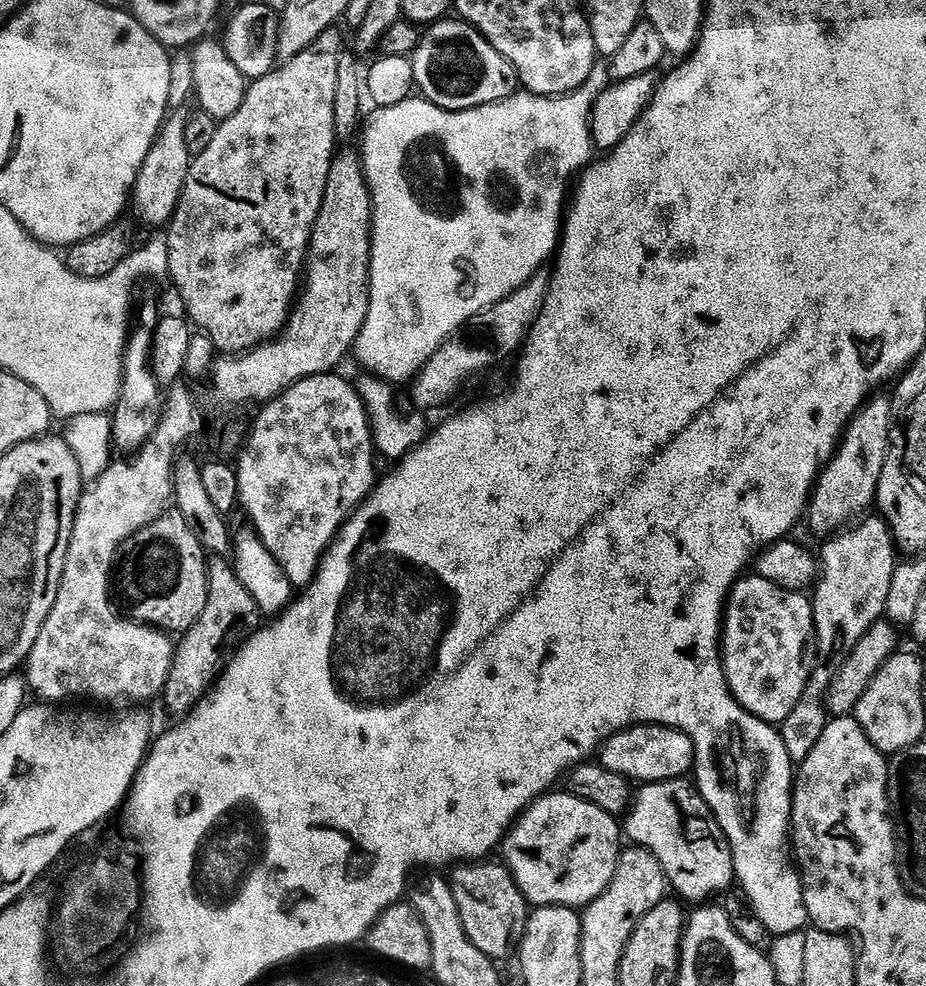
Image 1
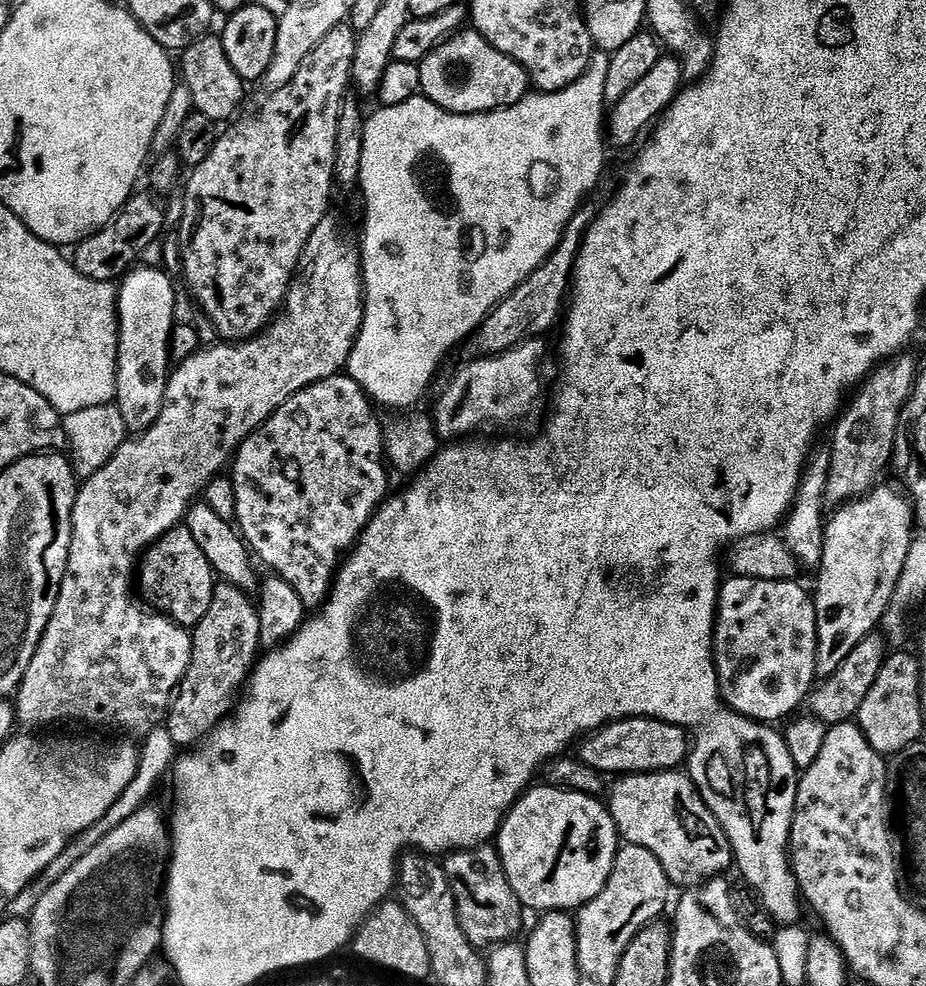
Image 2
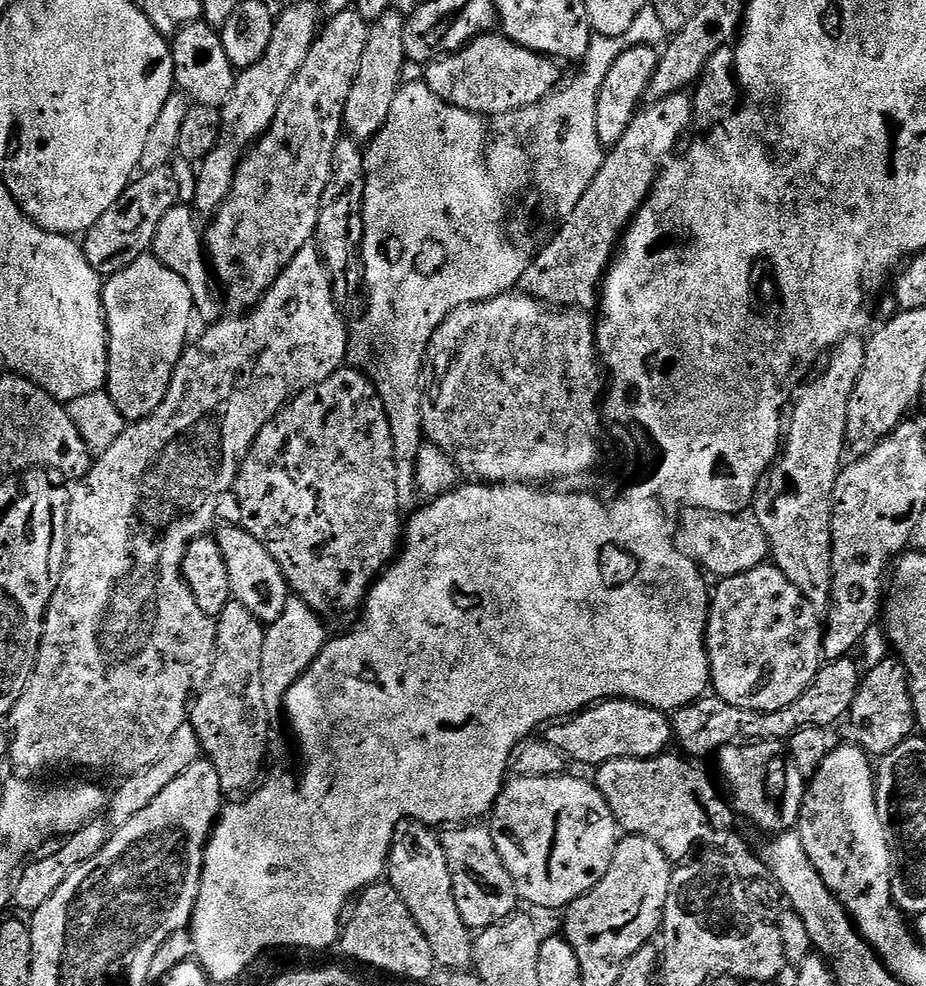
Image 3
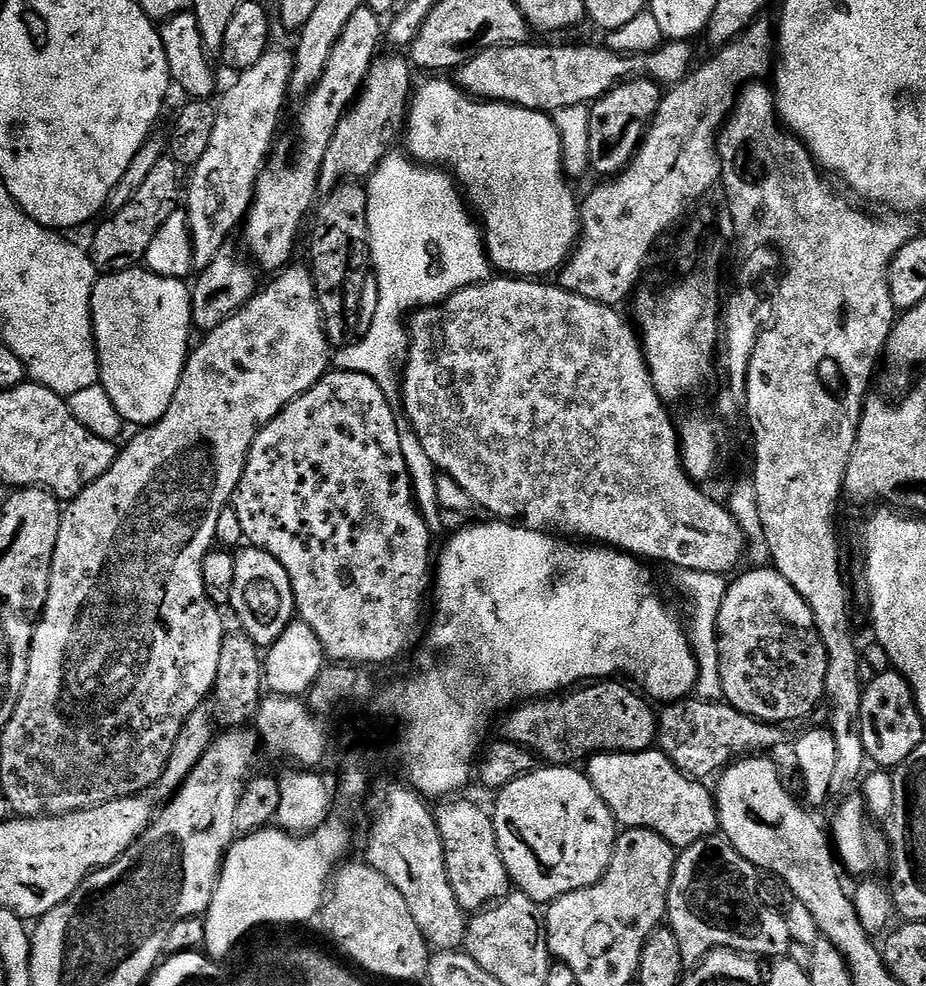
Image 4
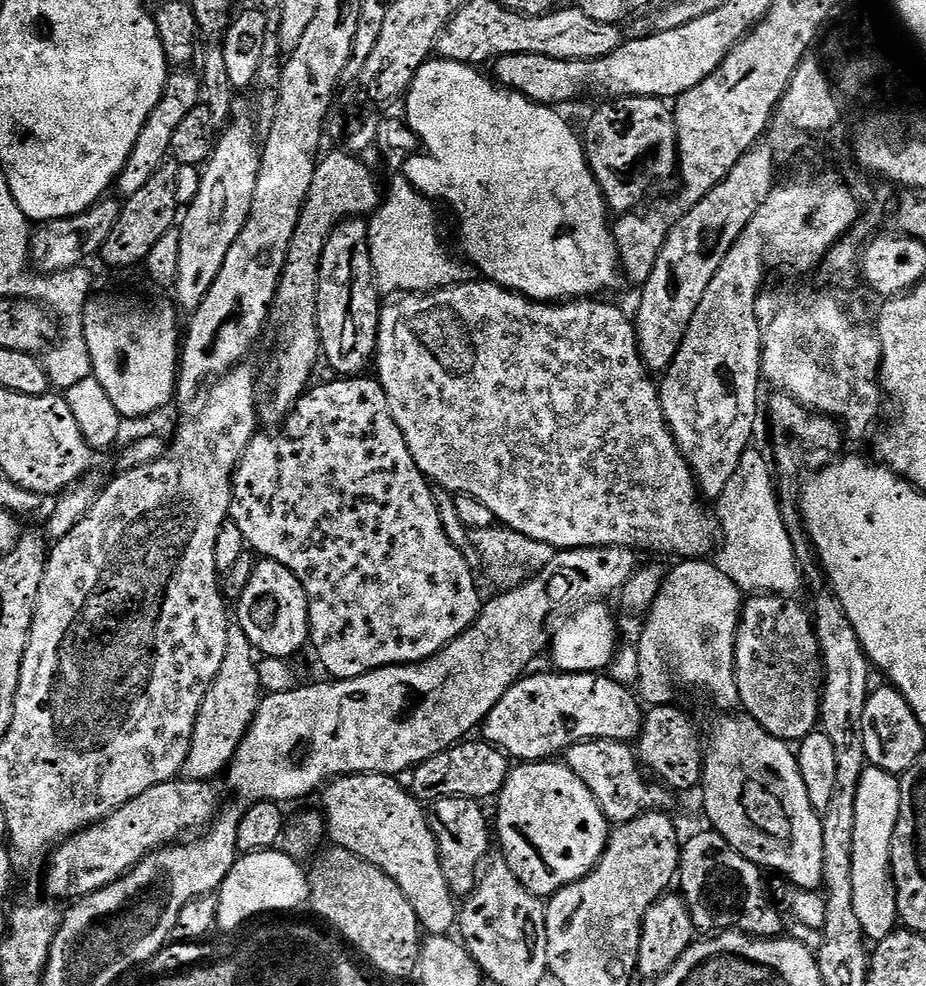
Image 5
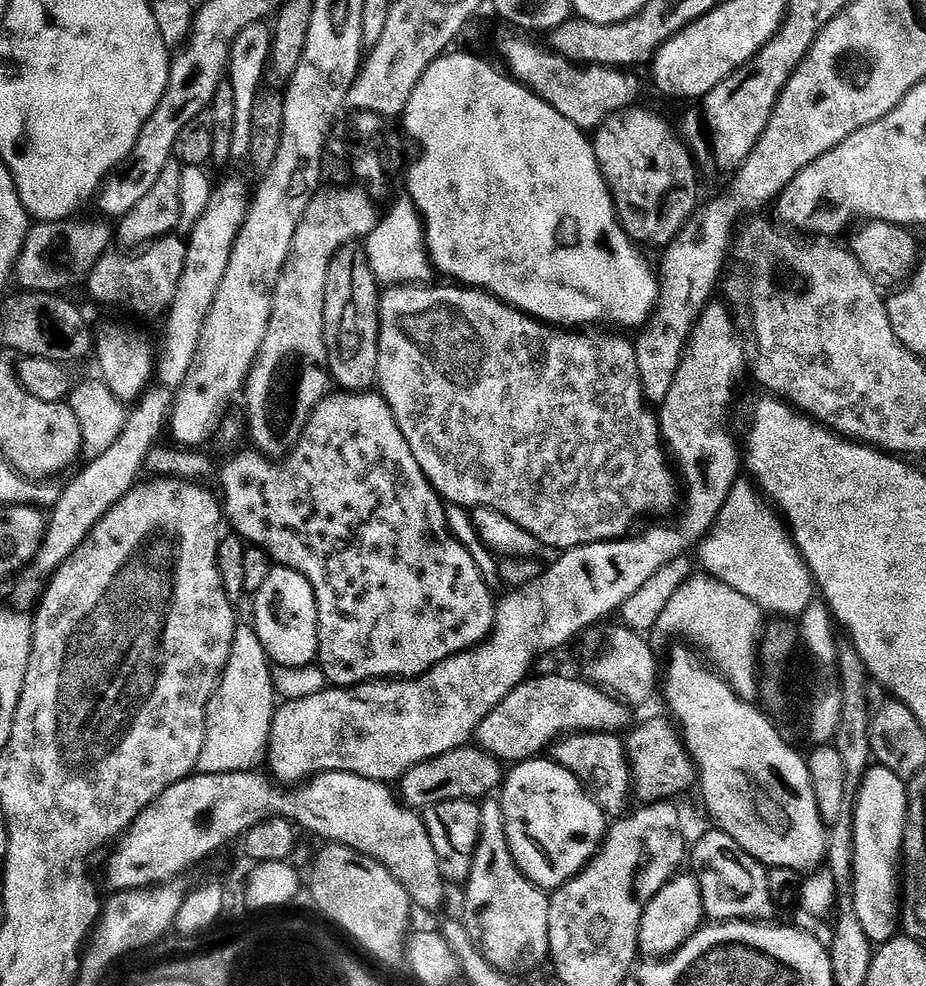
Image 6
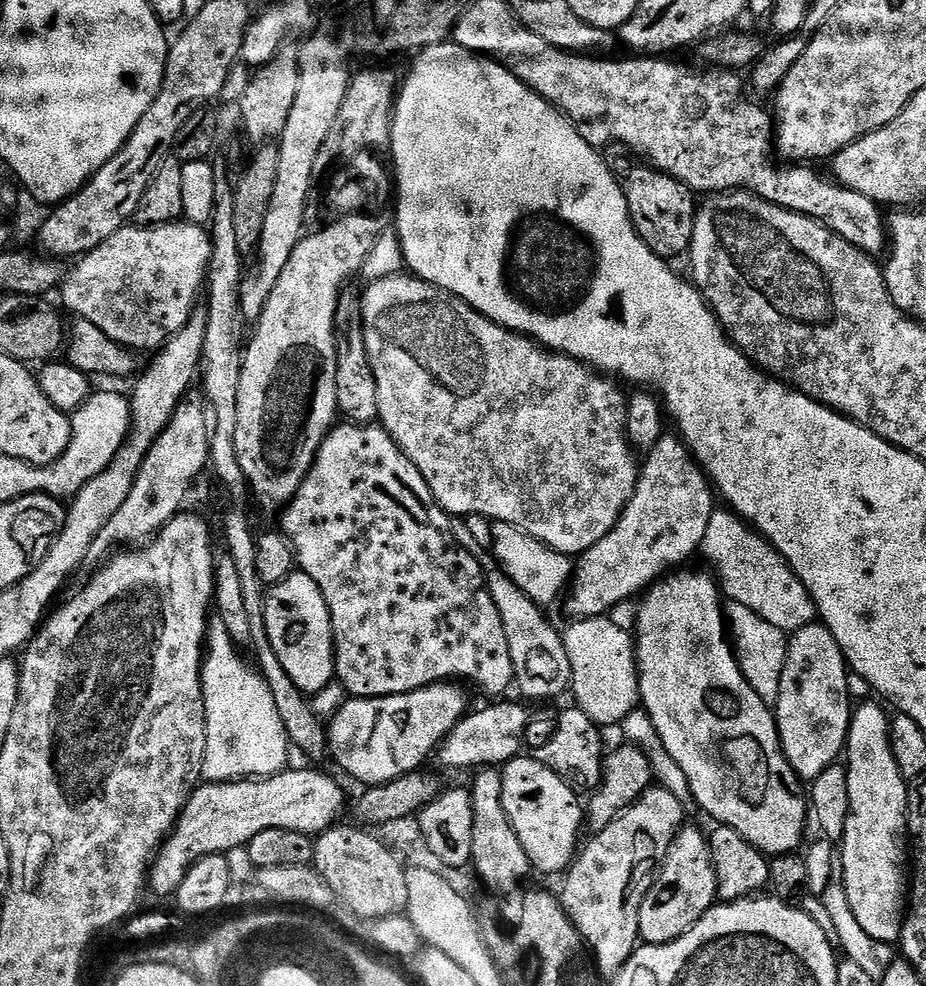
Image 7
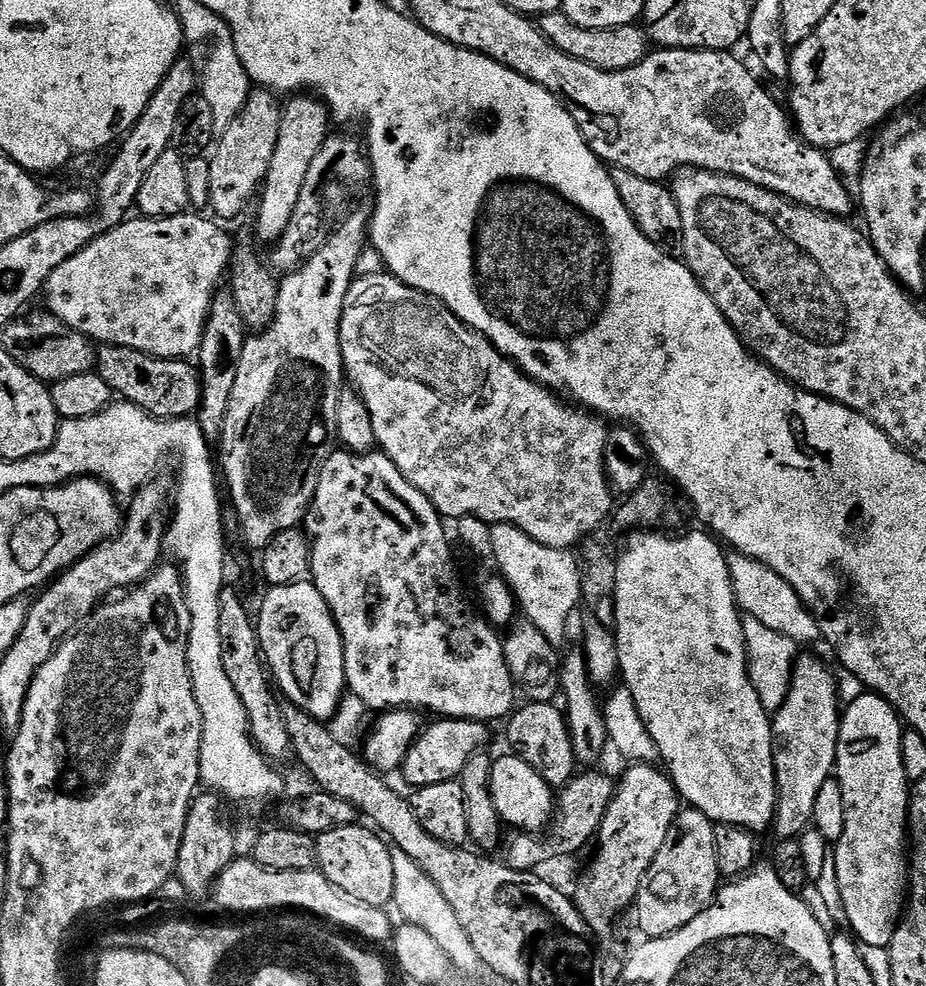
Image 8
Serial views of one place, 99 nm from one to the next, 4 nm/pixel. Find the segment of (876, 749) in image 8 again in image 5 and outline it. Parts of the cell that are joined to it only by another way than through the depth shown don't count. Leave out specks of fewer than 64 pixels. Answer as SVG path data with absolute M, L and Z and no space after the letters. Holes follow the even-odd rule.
M865 767L858 782L858 798L854 806L854 850L852 881L854 911L869 941L879 942L898 928L896 884L892 880L892 843L898 826L900 782L886 770Z

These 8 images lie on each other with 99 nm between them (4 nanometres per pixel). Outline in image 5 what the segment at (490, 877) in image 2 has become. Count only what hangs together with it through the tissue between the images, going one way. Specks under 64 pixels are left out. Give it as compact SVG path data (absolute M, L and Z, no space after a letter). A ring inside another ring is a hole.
M460 796L442 797L431 801L426 812L429 828L437 840L438 858L441 860L446 885L456 898L467 898L476 891L476 881L485 863L484 855L487 854L488 847L491 844L493 847L494 844L489 813L487 816L480 806L482 804L479 799Z

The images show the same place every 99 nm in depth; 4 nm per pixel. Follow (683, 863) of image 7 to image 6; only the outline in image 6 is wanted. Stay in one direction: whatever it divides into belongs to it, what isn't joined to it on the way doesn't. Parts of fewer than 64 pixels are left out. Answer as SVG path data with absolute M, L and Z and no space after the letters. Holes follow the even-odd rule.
M673 875L652 895L638 926L639 951L648 958L667 958L681 948L705 923L704 903L699 879L695 875Z

